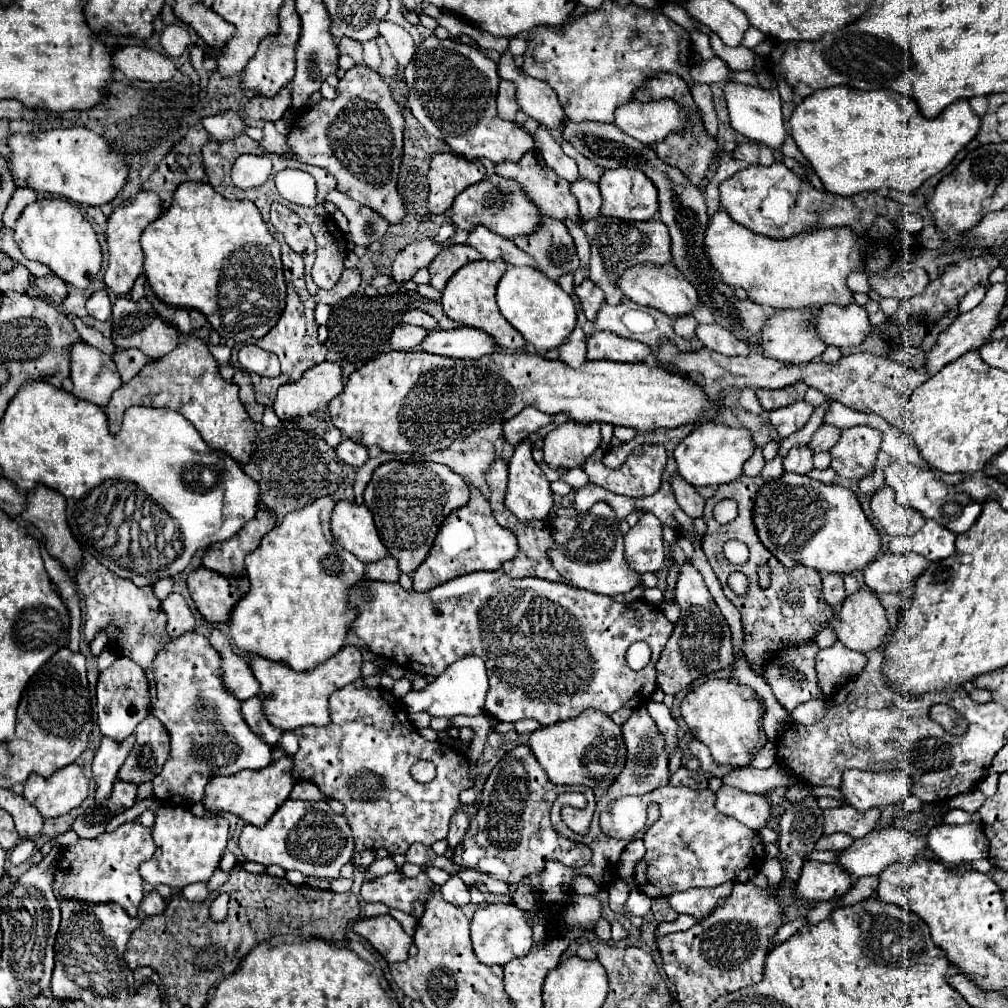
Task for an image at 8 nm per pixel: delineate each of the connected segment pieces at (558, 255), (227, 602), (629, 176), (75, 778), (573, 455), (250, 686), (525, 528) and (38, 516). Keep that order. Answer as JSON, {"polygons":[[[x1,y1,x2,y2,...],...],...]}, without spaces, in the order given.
{"polygons":[[[541,216,541,226,537,226,533,234,517,236,513,238,513,242,517,248,533,256,539,268,551,280,557,280,561,274,571,272,571,256,577,256,567,226,547,216]],[[203,566,189,574,187,586,197,610,211,624,229,622,231,608,249,592,247,578,225,578]],[[617,168,617,170,603,170,603,176,599,178,599,190,601,190,601,214,613,216,621,220,651,220,657,212,657,188,641,170,629,170,629,168]],[[77,764,57,770,51,778,31,774,23,796,37,806,43,818,55,818,77,808,89,794,89,780]],[[565,422,545,436,545,464,553,470,571,470,581,466,601,446,599,424,577,426,577,422]],[[217,626,209,638,209,642,215,646,215,650,221,654,221,678,223,678,223,686,229,690,229,694,233,694,237,700,245,702,253,696,259,694,259,682,253,678,249,662,243,660,241,656,237,656,231,650,231,644,225,640,219,640,219,634,223,634]],[[489,498,489,504,491,504,493,516,499,522,499,526,513,532,517,536,517,544,519,544,515,558,509,560,509,562,503,562,505,574,511,576,511,578,535,576,535,578,543,578,543,580,551,580,551,582,565,582,557,574,553,564,547,560,547,548,553,548,553,536,549,532,549,526,545,522,521,522,519,518,513,518,513,514,509,514,509,510,505,510,505,498]],[[37,486,35,492,27,494,27,508,21,514,23,520,35,524,41,534,45,536,45,546,49,550,49,554,61,562,61,566,69,572,75,574,79,568,83,568,83,550,79,546,79,542,73,538,67,520,65,520,65,498,61,498,59,492,47,488,47,486]]]}

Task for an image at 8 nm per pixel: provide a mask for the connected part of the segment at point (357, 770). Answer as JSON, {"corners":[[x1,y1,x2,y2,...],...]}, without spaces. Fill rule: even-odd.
{"corners":[[361,678,331,694,329,712,331,722,327,726,297,728,299,750,293,756,291,776,295,782,313,782,323,794,345,804,345,816,353,832,355,850,363,852,385,848,393,856,405,854,405,850,415,842,431,846,437,840,447,838,449,820,459,806,459,794,467,788,473,788,473,780,469,776,469,760,441,742,427,742,413,728,407,710,399,698,383,688,367,688],[417,760,431,760,435,764,437,776,433,782,417,784,411,778,409,768]]}

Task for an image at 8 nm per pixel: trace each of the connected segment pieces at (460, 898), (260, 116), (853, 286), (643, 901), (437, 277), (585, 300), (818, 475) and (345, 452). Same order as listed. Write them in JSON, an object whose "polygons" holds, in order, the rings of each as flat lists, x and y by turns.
{"polygons":[[[451,876,443,886,441,886,441,894,443,898,453,904,453,906,465,906,471,902,469,898,469,888,463,884,461,878,457,876]],[[281,88,273,98,255,96,253,100,249,100,249,104,245,106,245,112,253,120,277,122,283,118,283,114,289,110,289,106,291,106,291,92,289,92,289,88]],[[853,272,847,278,847,286,852,292,866,293,869,292,867,274,864,272]],[[633,890,627,898,627,904,625,904,625,910,629,914,635,914,635,916,645,916,649,910,651,910,651,898,643,896,641,892]],[[447,246,443,248,437,258,431,262,429,266,429,274,431,274,431,286,437,290,443,290,445,284,449,282,449,278,463,268,469,262,477,262,483,260,481,254,477,250,473,250,471,246]],[[589,278,583,280,579,286,573,286,573,292,575,292,575,296,581,300,581,310,583,310,585,318,587,318,587,320,595,320,597,310,599,310,601,304,605,302,603,292,601,292]],[[815,468,815,470,811,470,807,476,819,480,819,482,823,482,823,484,833,484,835,470,833,470,833,468,825,468,825,470,817,470,817,468]],[[347,438,335,448,335,452,337,452,337,456,339,456,345,464,349,464,349,466,353,466,353,468,363,466,365,460,367,460,367,448,361,446,361,444,357,444,357,442,351,442,351,440,347,440]]]}

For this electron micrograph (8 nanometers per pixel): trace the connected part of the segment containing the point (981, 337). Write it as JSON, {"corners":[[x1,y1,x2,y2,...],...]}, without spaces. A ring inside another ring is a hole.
{"corners":[[993,284,993,286,987,290,983,302,981,302,977,308,961,314,961,316,939,336,937,346,927,352,927,354,929,354,929,356,927,356,929,360,927,360,927,364,925,364,925,370,927,370,929,374,935,374,935,372,939,372,945,364,953,362,957,356,963,356,963,354,969,352,969,350,979,350,985,342,991,342,991,334,993,334,993,330,999,326,999,312,1001,312,1003,306,1005,306,1005,286,1003,286,1003,284]]}

